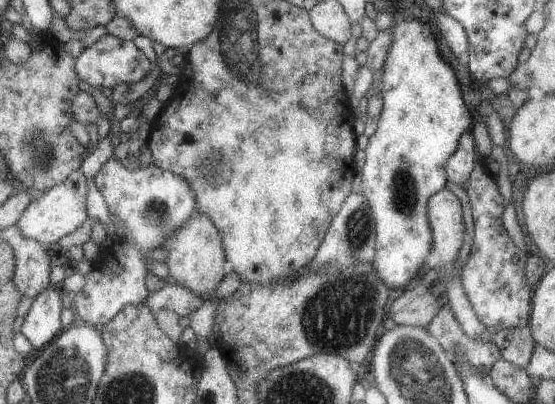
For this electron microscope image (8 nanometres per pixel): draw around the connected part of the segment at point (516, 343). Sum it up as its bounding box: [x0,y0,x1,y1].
[492,326,535,369]

